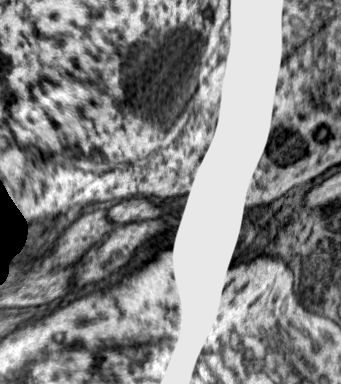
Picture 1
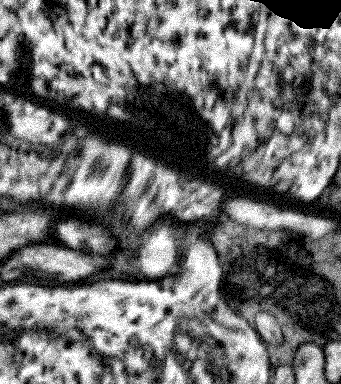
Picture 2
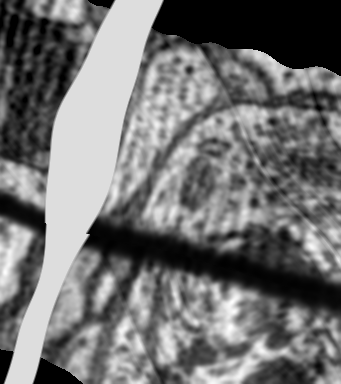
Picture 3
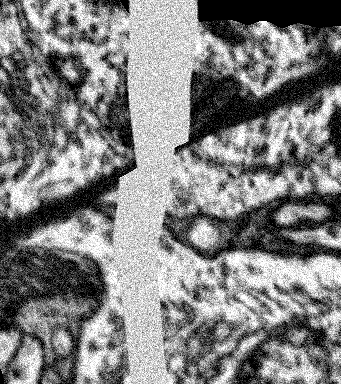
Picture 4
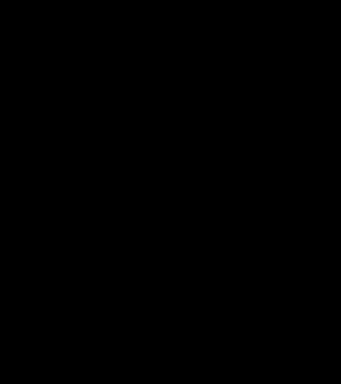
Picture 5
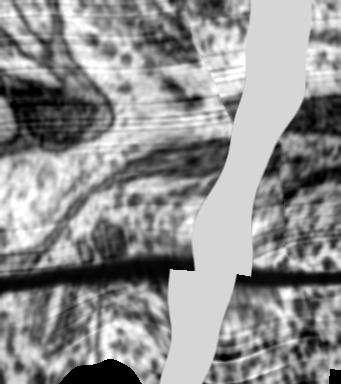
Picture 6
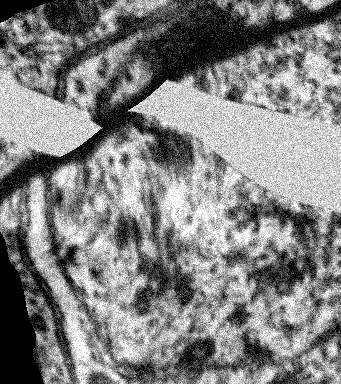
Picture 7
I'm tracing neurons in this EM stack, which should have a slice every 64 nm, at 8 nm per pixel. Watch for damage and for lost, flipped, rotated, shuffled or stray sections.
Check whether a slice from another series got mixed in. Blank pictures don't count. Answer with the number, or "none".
7

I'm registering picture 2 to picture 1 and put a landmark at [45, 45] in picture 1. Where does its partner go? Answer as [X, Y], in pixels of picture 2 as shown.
[69, 78]

